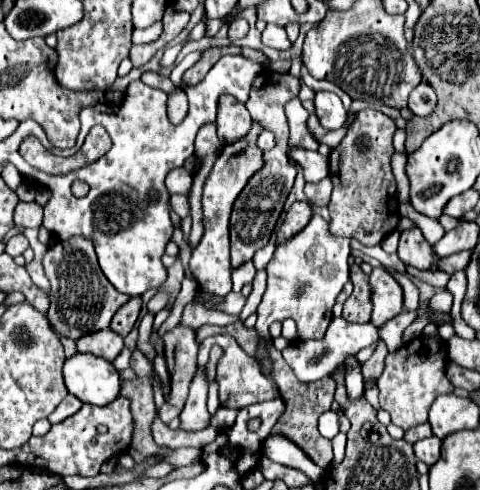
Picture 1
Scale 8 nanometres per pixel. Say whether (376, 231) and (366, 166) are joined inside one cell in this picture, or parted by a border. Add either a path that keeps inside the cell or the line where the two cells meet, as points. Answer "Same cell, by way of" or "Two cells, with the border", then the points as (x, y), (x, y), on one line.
Same cell, by way of (380, 218)

